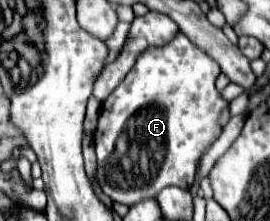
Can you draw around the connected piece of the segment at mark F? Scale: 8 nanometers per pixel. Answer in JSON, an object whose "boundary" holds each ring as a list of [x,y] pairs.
{"boundary":[[[183,33],[163,47],[149,47],[137,57],[137,63],[117,89],[103,103],[99,125],[93,135],[97,153],[97,185],[115,203],[133,205],[145,199],[157,199],[163,187],[175,185],[191,189],[195,179],[195,163],[201,153],[221,135],[217,123],[221,109],[227,101],[215,89],[215,79],[221,73],[219,65],[199,47],[195,47]]]}

